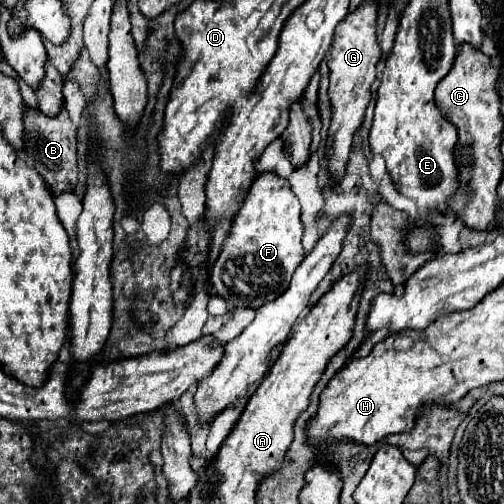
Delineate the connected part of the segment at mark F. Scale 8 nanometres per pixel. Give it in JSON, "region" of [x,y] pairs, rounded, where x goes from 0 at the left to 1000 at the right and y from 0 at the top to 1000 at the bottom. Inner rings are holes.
{"region":[[[546,341],[514,345],[490,397],[466,425],[442,500],[423,528],[419,560],[431,583],[466,611],[494,607],[506,615],[558,587],[573,571],[577,548],[605,508],[597,492],[601,444],[593,429],[597,409],[573,361]]]}

